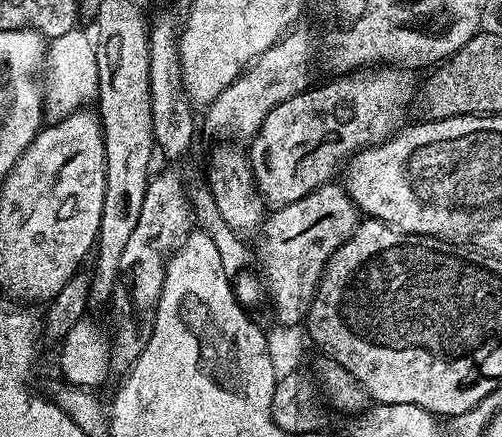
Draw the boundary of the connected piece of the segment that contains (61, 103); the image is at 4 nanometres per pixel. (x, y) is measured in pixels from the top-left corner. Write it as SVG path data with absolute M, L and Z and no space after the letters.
M76 26L60 37L50 37L41 73L41 108L51 115L52 121L64 120L71 112L80 111L87 99L96 97L98 74L94 52L95 41L82 32L82 27Z

